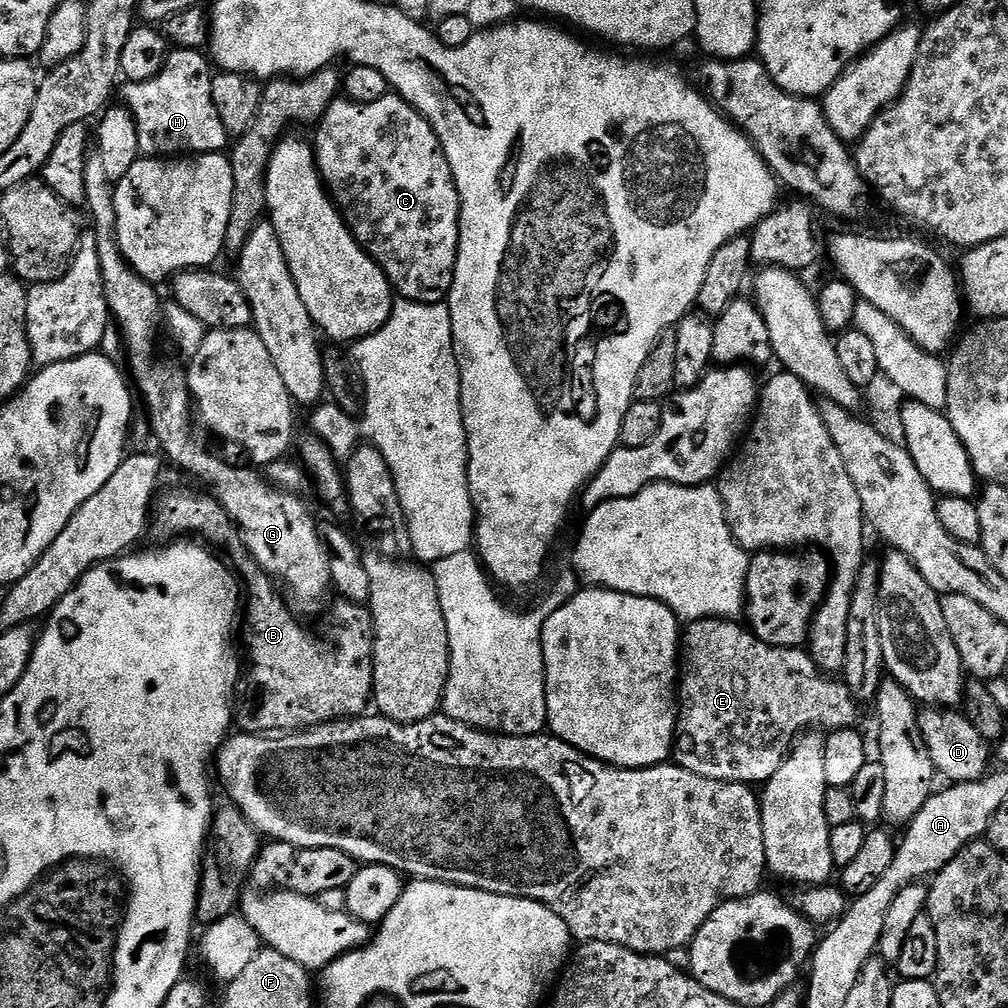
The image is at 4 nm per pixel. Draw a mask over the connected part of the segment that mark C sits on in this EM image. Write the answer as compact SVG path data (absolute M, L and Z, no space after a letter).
M395 94L369 104L337 98L319 120L316 130L314 151L320 178L354 239L388 275L395 295L419 304L447 301L460 241L460 195L450 162L428 119Z

